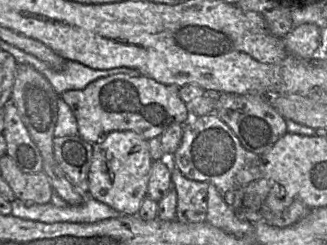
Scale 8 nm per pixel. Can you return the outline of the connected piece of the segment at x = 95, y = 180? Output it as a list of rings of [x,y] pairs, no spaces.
[[[134,131],[108,133],[93,145],[87,196],[108,205],[122,215],[137,215],[142,201],[147,196],[152,162],[148,140]]]

